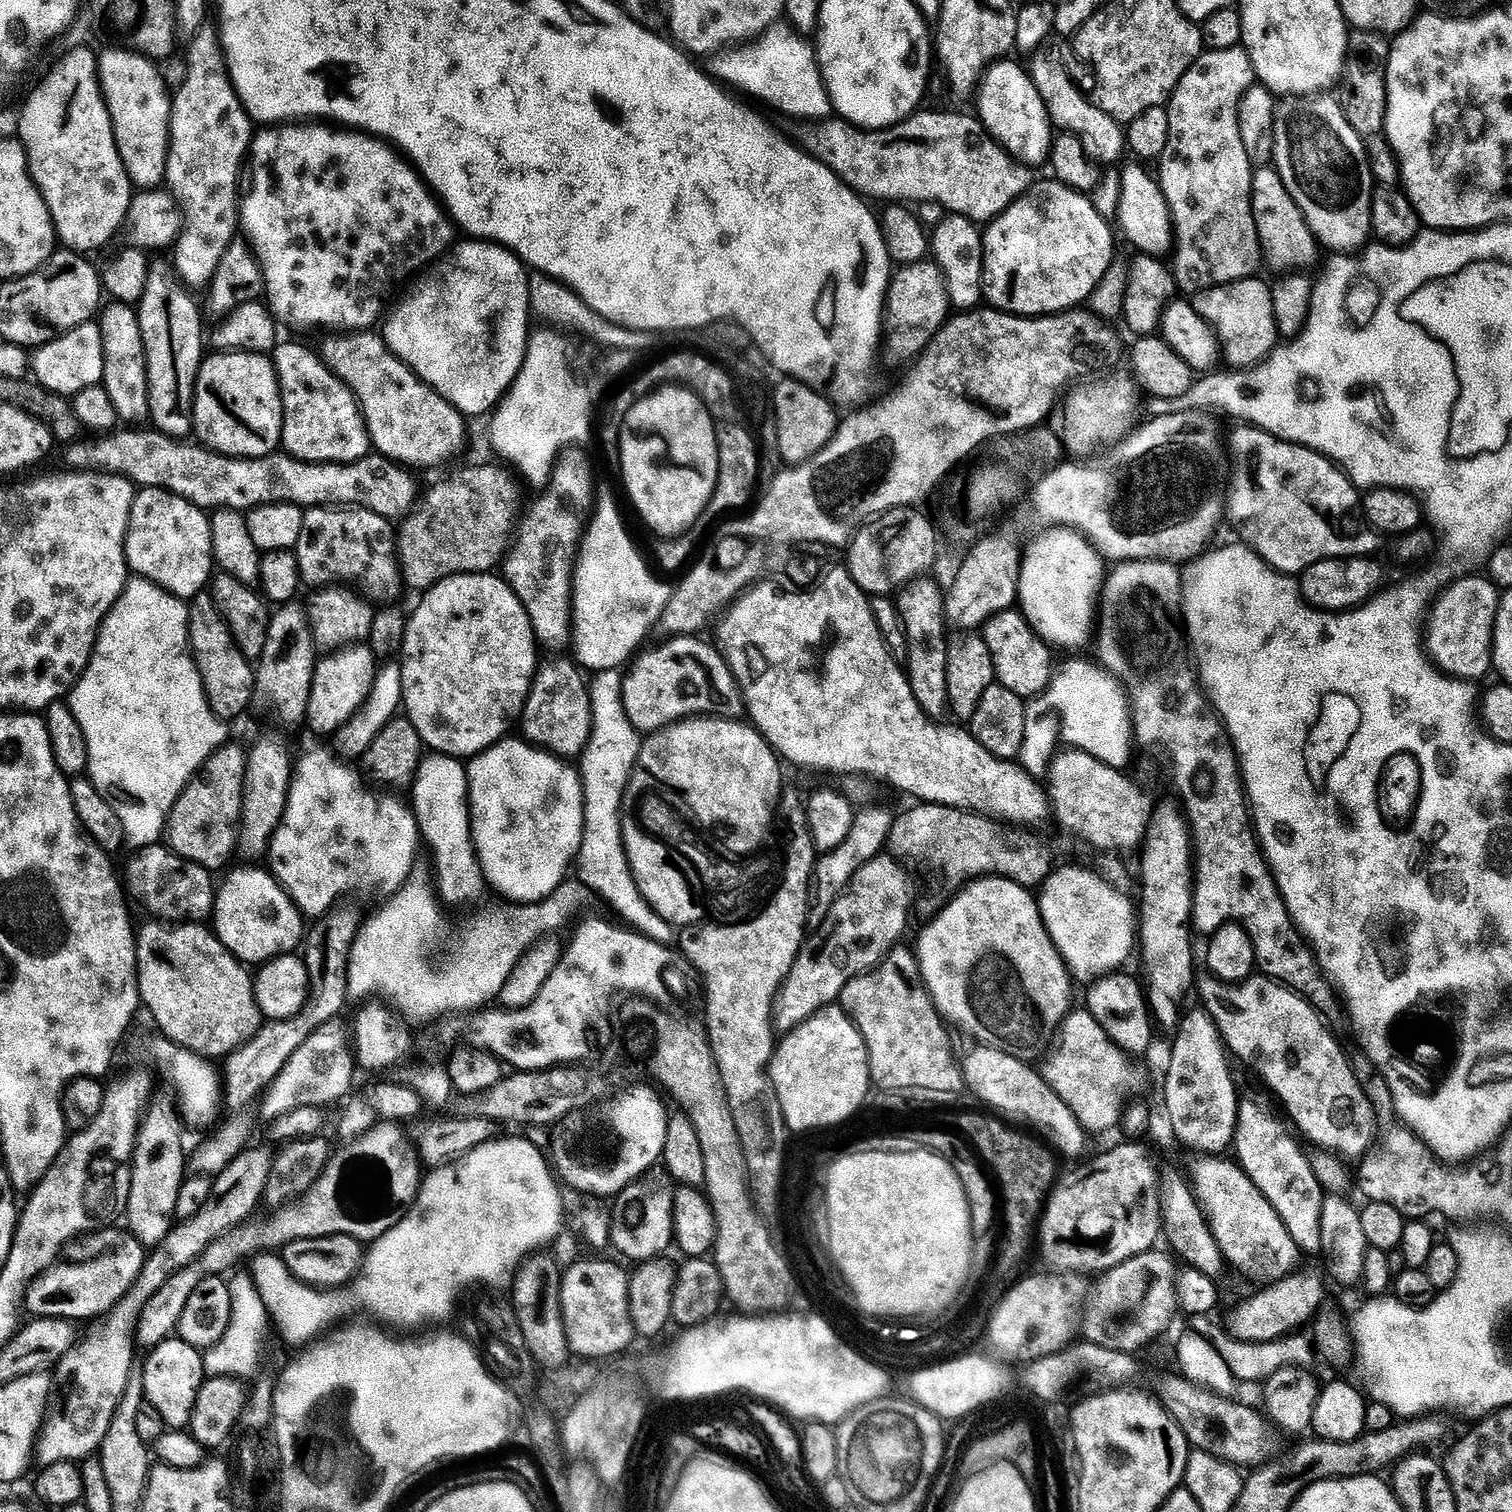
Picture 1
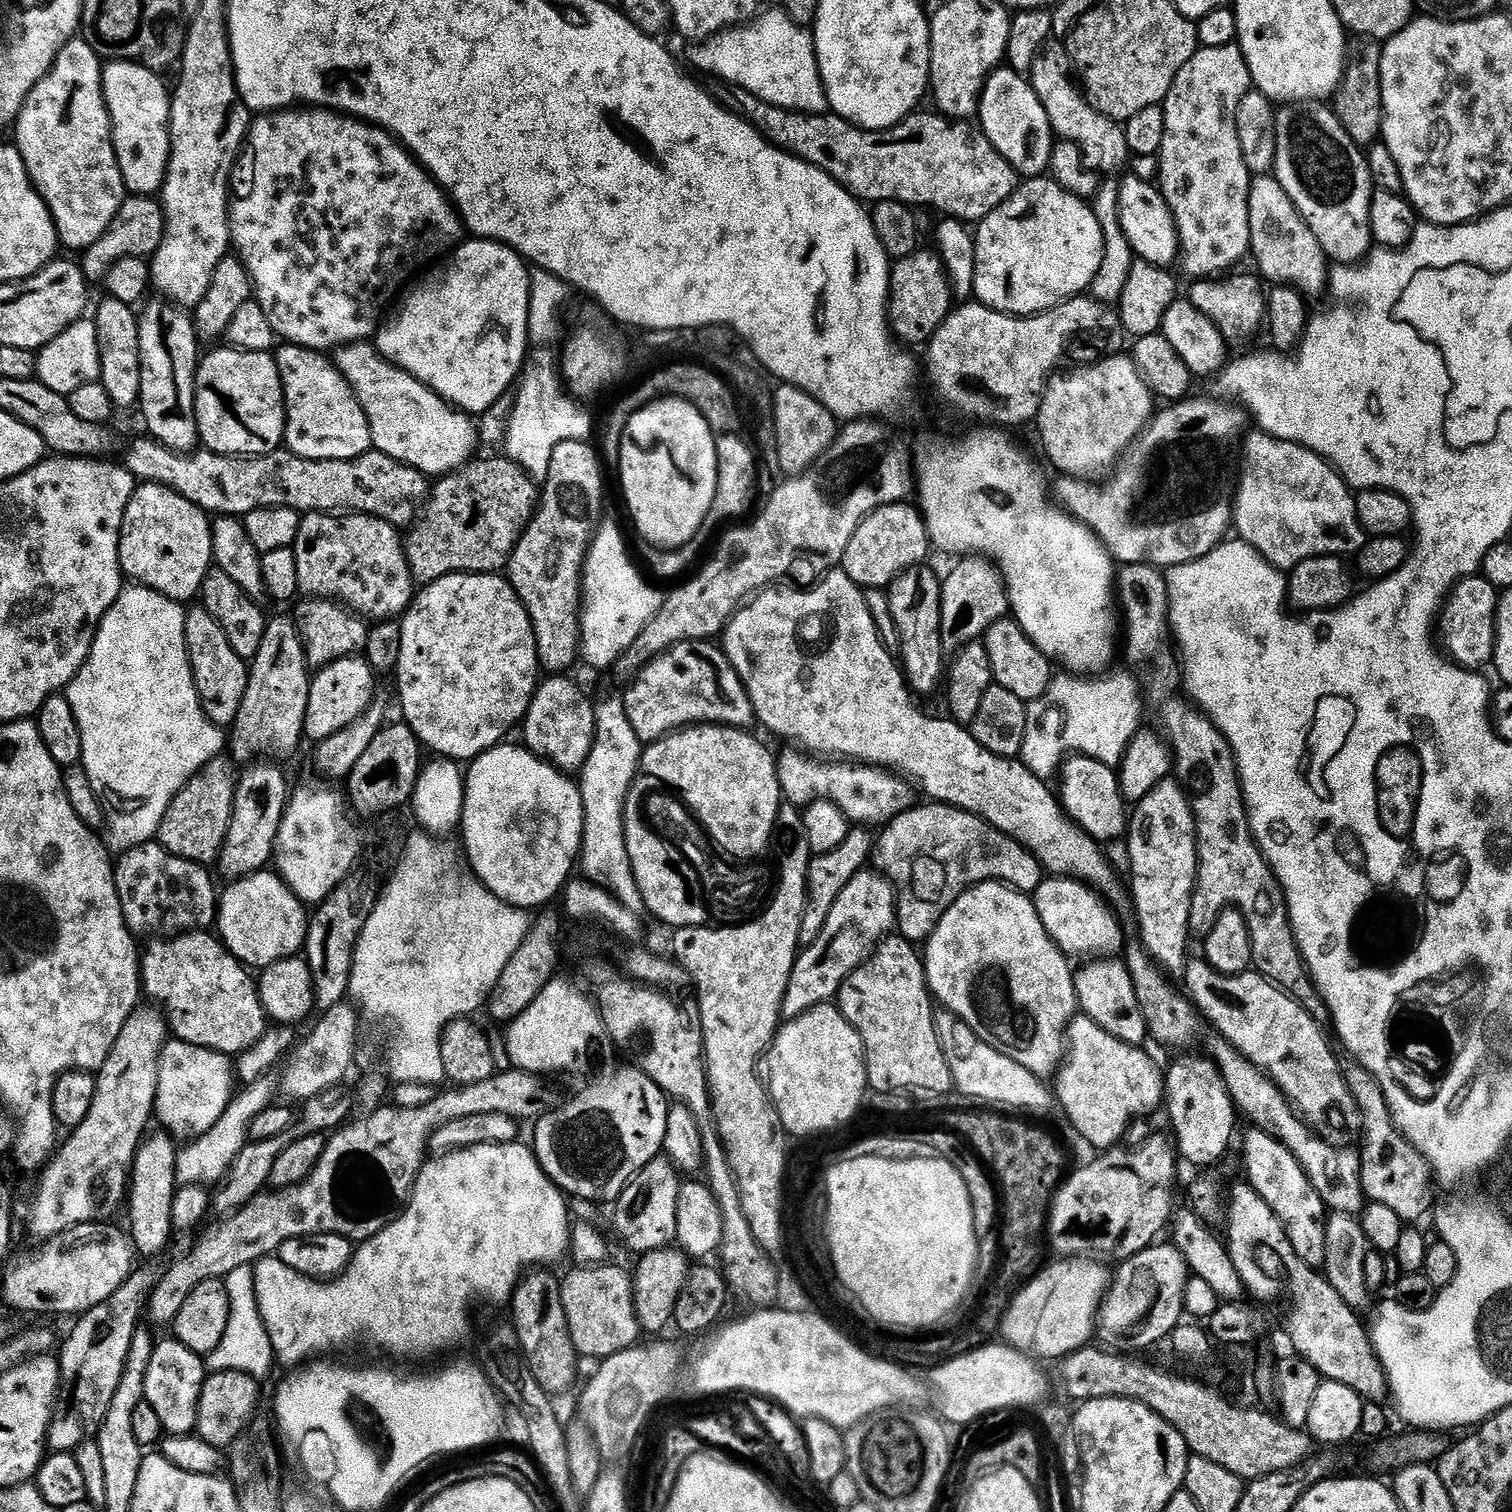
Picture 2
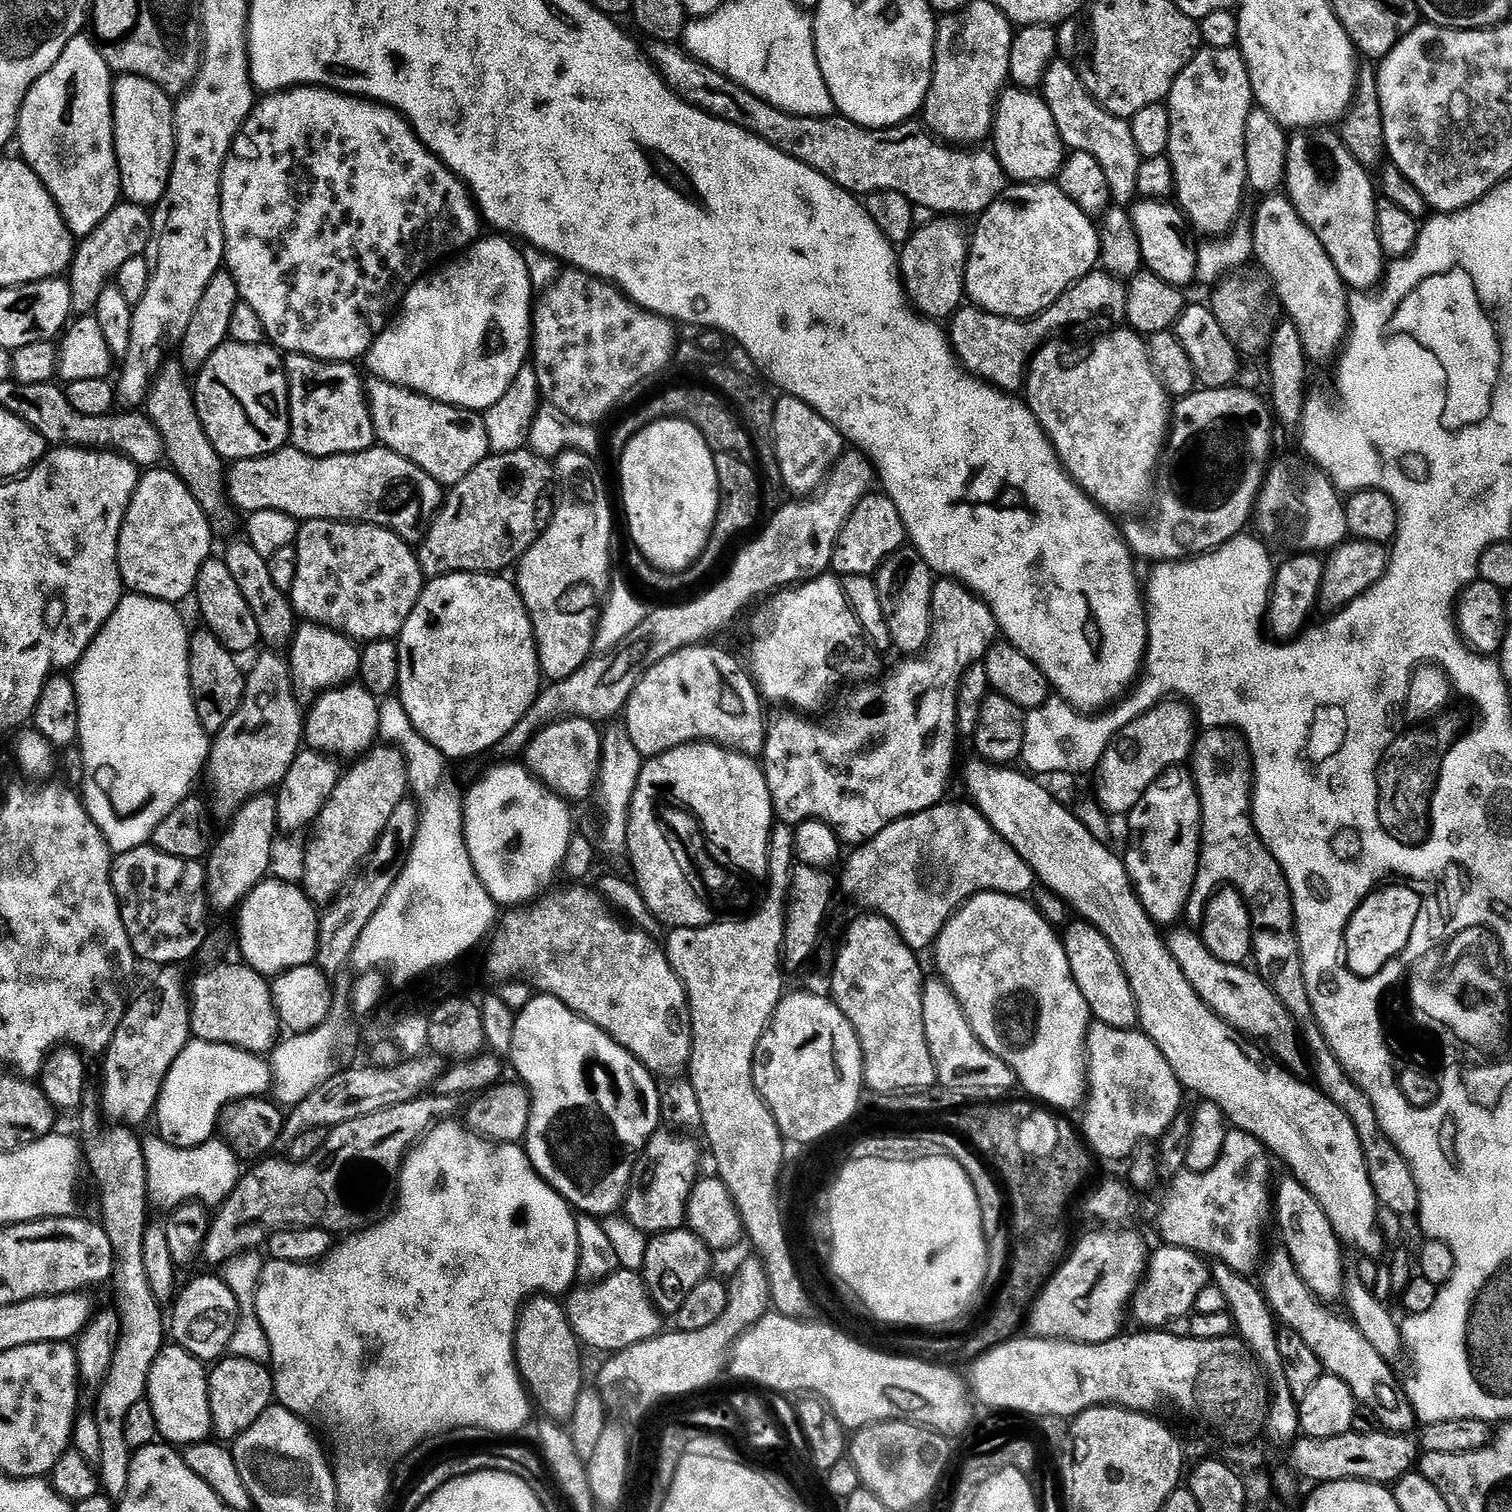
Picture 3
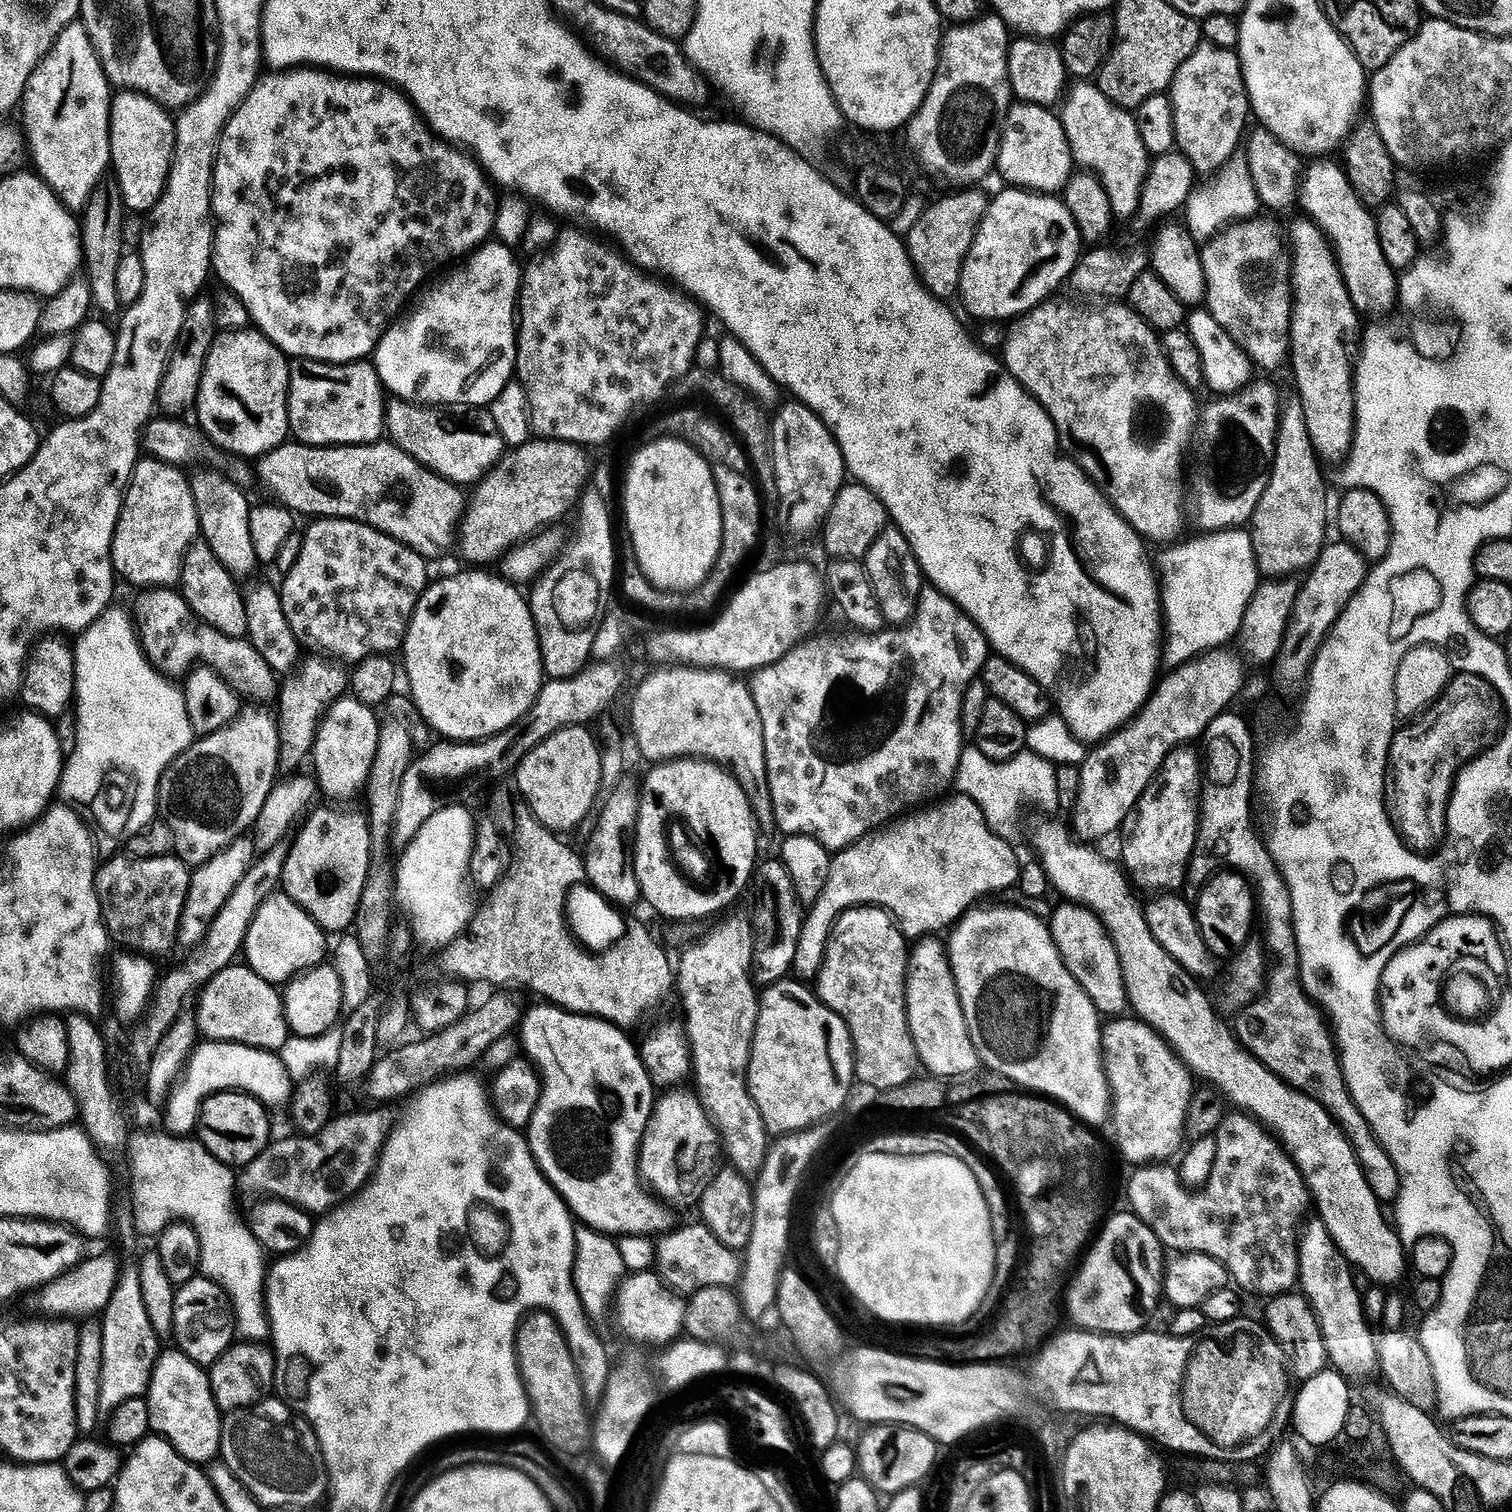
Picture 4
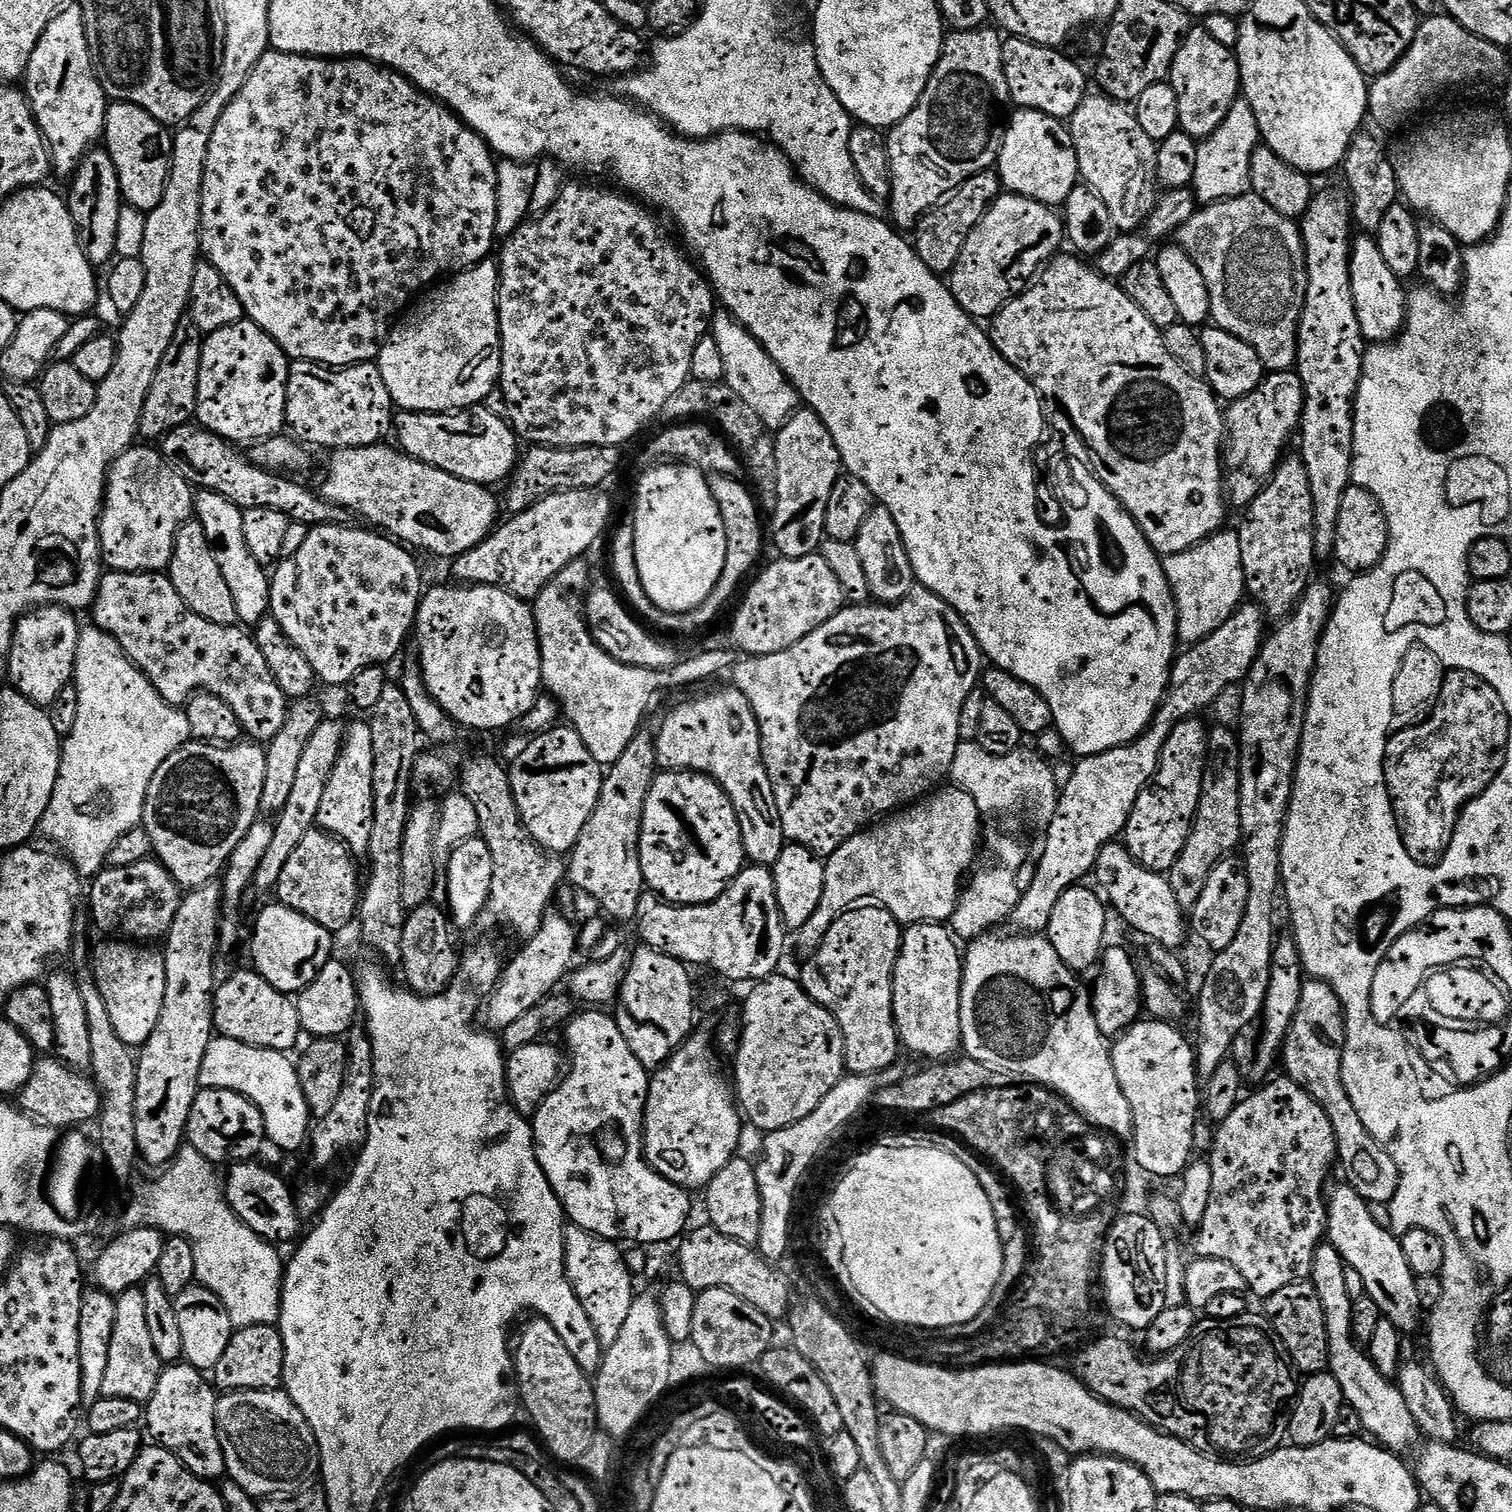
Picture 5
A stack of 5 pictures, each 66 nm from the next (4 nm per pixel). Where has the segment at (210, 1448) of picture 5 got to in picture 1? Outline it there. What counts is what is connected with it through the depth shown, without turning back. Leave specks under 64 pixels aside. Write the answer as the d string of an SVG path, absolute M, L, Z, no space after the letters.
M173 1338L164 1340L157 1348L151 1349L147 1353L148 1361L144 1364L144 1398L147 1403L154 1406L154 1410L162 1413L162 1418L166 1418L169 1429L184 1430L191 1425L192 1411L196 1405L196 1399L200 1393L200 1387L204 1385L206 1373L204 1371L204 1358L201 1349L190 1346L185 1340Z

